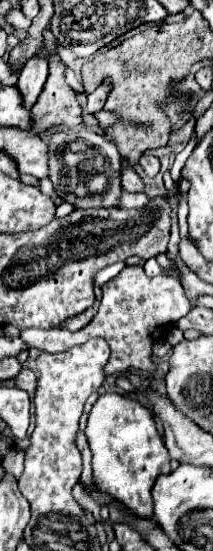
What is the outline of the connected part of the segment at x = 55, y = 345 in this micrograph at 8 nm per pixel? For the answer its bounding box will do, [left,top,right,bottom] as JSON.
[21,266,190,374]

